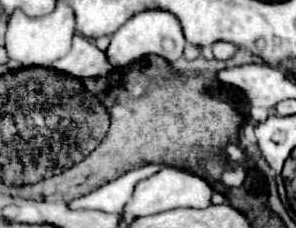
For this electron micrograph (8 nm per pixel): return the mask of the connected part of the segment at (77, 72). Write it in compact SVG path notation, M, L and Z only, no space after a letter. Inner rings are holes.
M80 34L74 36L70 52L54 62L54 68L74 78L104 78L114 70L106 54Z

